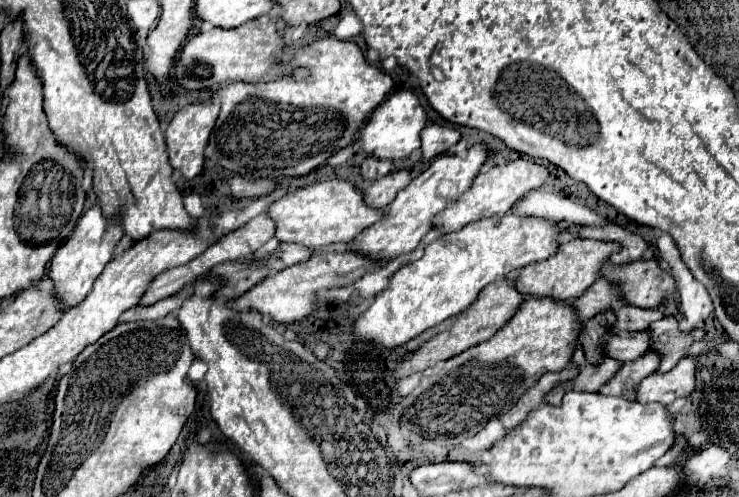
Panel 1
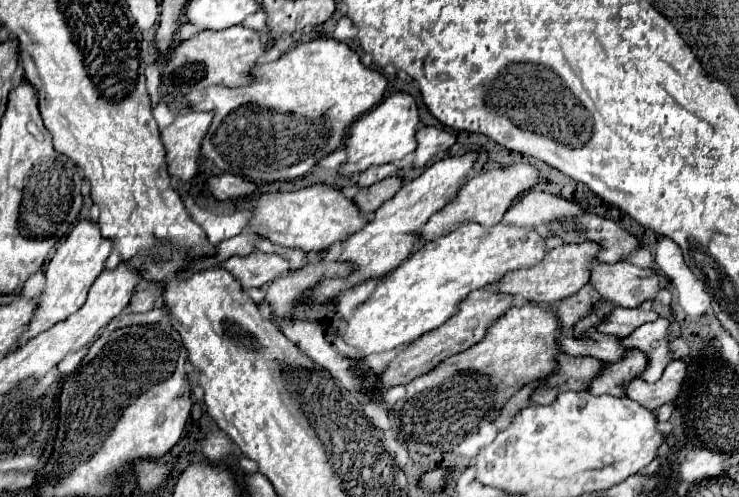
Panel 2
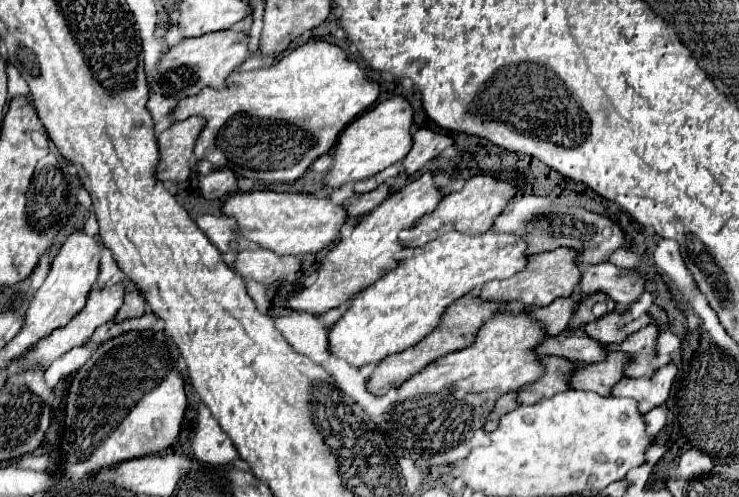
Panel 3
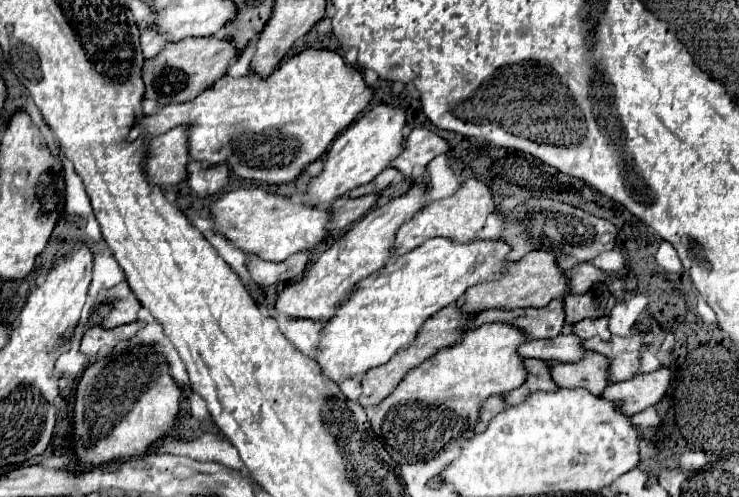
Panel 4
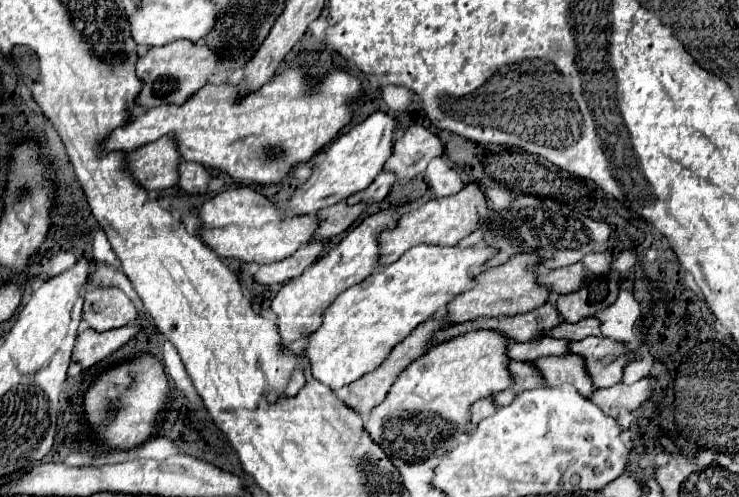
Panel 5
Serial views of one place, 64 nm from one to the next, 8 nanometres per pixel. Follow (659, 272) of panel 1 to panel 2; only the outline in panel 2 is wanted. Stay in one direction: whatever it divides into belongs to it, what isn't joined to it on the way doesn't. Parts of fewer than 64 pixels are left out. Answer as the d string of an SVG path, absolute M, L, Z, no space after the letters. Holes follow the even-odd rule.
M596 262L590 268L590 284L604 300L612 300L622 308L638 308L646 300L656 298L662 276L650 268L638 268L626 262Z

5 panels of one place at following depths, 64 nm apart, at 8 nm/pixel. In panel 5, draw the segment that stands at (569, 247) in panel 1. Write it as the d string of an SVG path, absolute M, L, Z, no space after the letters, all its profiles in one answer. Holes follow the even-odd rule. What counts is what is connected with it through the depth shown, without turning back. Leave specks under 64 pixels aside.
M518 254L512 256L508 262L484 270L480 276L476 276L476 286L468 292L462 292L446 306L446 318L450 324L462 324L468 320L476 320L480 316L488 318L500 318L500 316L514 316L524 314L534 308L540 308L550 298L550 292L546 288L540 288L536 284L536 268L540 258L536 254Z

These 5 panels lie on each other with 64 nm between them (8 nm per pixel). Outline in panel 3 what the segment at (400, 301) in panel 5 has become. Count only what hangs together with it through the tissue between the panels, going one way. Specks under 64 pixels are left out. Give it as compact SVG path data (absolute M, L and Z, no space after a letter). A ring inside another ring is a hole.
M492 230L484 234L442 234L416 248L410 258L400 260L394 270L388 270L352 300L348 310L330 328L328 350L356 368L404 352L438 326L442 312L452 302L494 278L508 278L520 272L526 260L524 238L520 234L496 234Z

